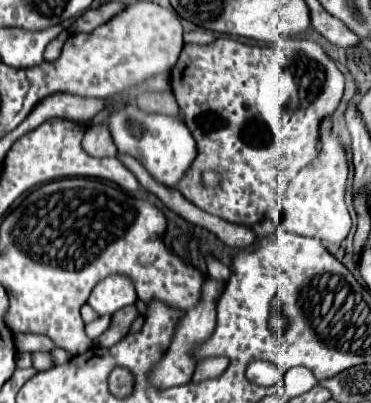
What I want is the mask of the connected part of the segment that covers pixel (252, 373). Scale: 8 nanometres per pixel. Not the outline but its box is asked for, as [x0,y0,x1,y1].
[246,361,282,387]

